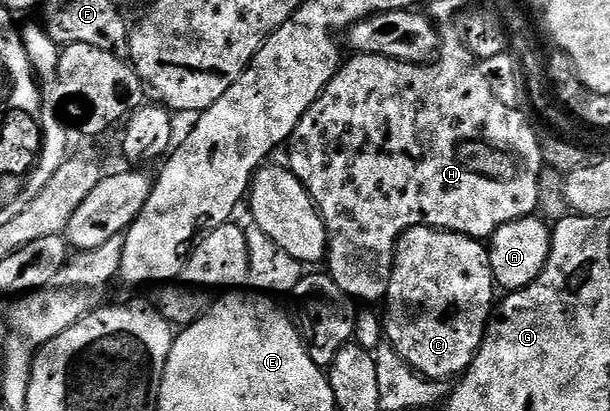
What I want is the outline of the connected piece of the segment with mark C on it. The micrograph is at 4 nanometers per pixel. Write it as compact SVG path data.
M416 227L410 231L404 231L401 234L400 241L397 242L396 251L393 252L393 272L391 273L391 281L387 285L387 293L383 300L383 308L385 307L385 335L389 338L386 339L388 346L394 347L399 353L399 357L403 357L403 361L407 361L407 365L411 365L426 379L449 381L452 380L452 375L454 377L464 375L483 341L486 326L494 314L495 299L493 303L493 291L495 292L495 284L491 273L489 248L482 240L472 239L454 231L439 231L436 227Z

